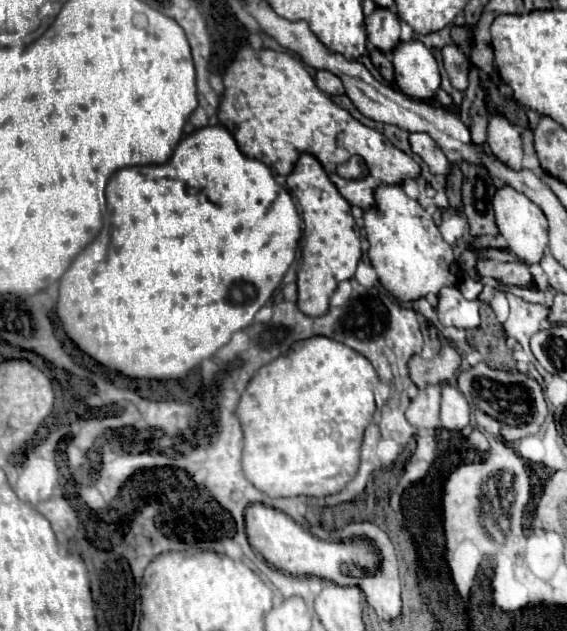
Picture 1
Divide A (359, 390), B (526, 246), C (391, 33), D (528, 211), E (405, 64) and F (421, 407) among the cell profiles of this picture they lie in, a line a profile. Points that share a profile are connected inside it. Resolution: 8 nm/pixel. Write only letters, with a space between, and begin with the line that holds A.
A
B D
C
E
F

